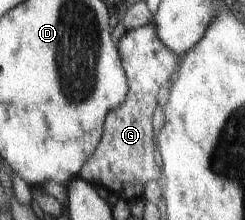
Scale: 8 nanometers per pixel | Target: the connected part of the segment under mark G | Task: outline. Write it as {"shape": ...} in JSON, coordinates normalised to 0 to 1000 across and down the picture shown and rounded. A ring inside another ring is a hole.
{"shape":[[[629,100],[514,136],[478,209],[510,332],[522,336],[527,423],[514,464],[441,518],[420,636],[322,800],[461,909],[510,900],[535,923],[588,891],[608,827],[669,809],[657,736],[637,718],[620,536],[645,491],[645,418],[694,373],[710,327],[731,327],[743,255],[665,195]]]}

